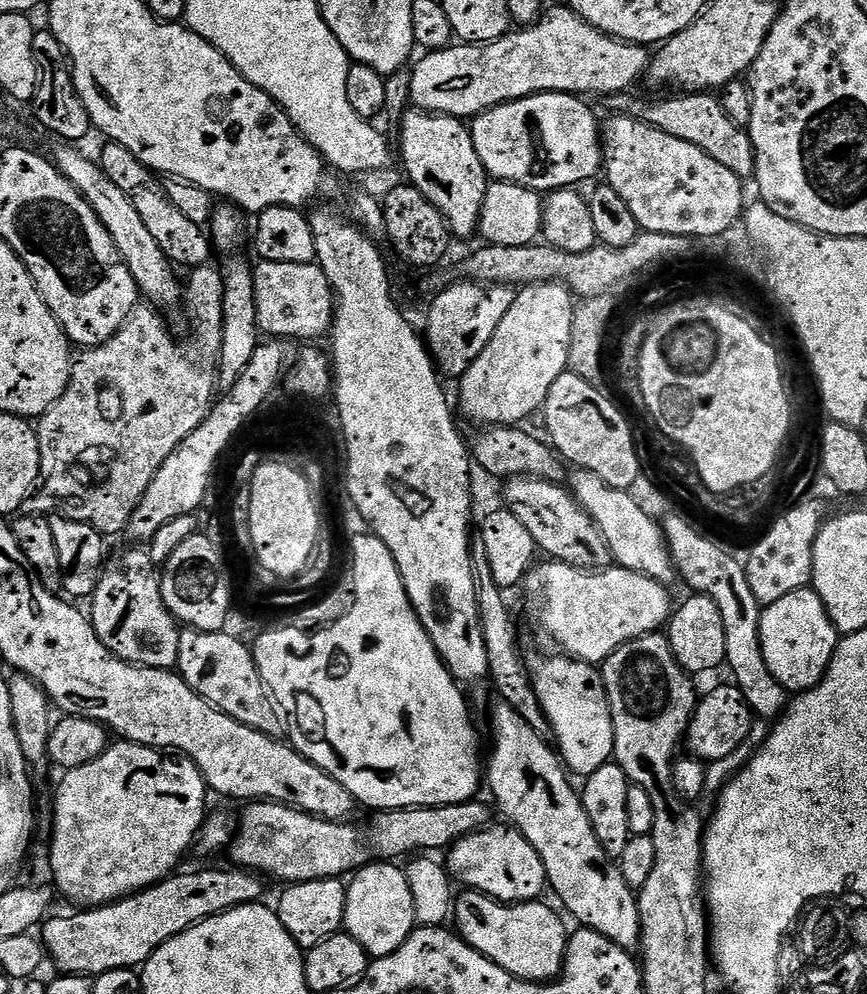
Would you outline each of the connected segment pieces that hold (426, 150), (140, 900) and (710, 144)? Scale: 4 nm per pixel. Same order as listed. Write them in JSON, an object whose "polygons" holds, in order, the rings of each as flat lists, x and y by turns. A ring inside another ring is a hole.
{"polygons":[[[412,110,405,115,400,125,398,143,398,156,404,159,407,179,418,190,422,190,422,194,426,194,434,206,438,206,446,218,449,233,453,237,475,233,490,177,482,166,482,158,478,158,478,150,474,150,474,138,469,125,454,116,437,116]],[[239,866,229,869,229,872,220,868,208,868,205,872,181,871,122,900,76,910,73,916,53,915,42,925,47,959,56,963,57,973,70,976,95,978,119,968,139,969,154,950,170,938,212,916,243,904,257,903,263,897,260,895,264,892,265,881,257,873]],[[704,90,668,96,665,100,643,100,640,96,632,95,631,91,616,92,612,96,603,97,602,104,609,108,609,113,643,120,650,127,662,130,662,134,670,134,670,138,682,138,682,142,690,142,690,146,706,150,714,162,726,166,726,170,734,170,739,180,748,182,755,177,756,155,748,129,740,128,738,122,734,122,726,110,722,110,715,95]]]}

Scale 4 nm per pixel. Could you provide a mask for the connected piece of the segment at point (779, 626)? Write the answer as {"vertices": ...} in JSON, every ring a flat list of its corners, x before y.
{"vertices":[[799,588,767,605,760,614,760,641,766,666,789,693,799,694,824,677,838,643,838,633,815,588]]}

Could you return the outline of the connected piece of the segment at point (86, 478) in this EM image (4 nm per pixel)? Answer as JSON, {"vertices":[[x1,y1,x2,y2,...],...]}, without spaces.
{"vertices":[[147,302,137,303,136,309,128,315,126,322,122,322,119,330,105,344,100,344,97,348,85,348,75,353,72,361,72,377,62,394,62,398,58,398,58,402,54,402,54,406,50,406,50,410,46,410,35,425,38,434,38,446,40,447,40,482,26,498,22,509,23,515,47,516,49,518,55,515,65,516,68,520,86,522,90,526,94,526,106,538,112,538,119,532,121,535,127,529,138,502,142,502,142,494,146,494,150,482,154,482,154,474,158,474,158,470,162,470,162,464,166,462,166,458,170,458,170,454,174,454,174,450,178,450,180,443,190,434,194,434,194,430,198,430,201,422,208,417,209,412,213,411,213,373,211,376,202,365,195,364,184,353,183,346,172,337,171,330,164,325,164,320,160,316,163,315,151,304]]}

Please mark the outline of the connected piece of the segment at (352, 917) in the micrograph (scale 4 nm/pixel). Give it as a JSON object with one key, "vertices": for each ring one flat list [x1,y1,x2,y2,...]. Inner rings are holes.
{"vertices":[[369,862,346,884,348,897,344,928,348,935,362,942,372,958,394,954,394,950,398,950,398,946,406,942,406,938,418,924,407,874,403,867,395,868,396,866,392,862]]}

